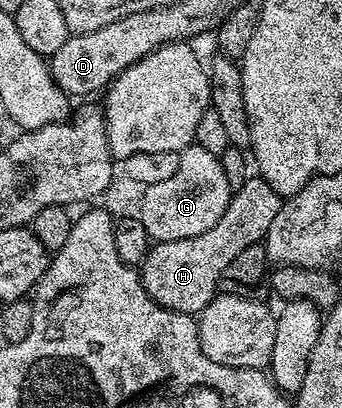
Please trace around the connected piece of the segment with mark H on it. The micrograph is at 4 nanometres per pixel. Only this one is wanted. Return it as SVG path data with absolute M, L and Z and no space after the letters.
M248 177L241 189L232 194L221 221L213 229L205 229L197 237L152 246L141 264L141 278L149 297L170 311L198 316L220 290L223 274L231 262L249 245L266 240L269 225L273 225L273 217L277 217L282 204L283 199L273 185L261 177Z

